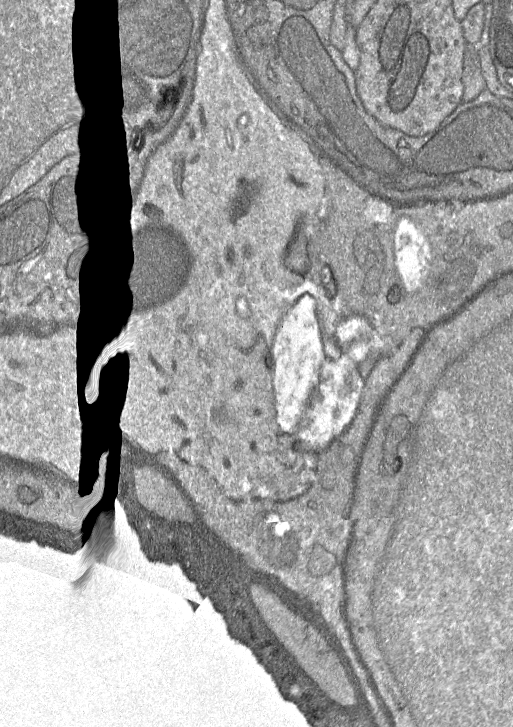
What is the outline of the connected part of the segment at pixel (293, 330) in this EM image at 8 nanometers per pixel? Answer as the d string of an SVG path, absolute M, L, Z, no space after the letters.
M304 294L300 297L300 299L286 311L280 322L271 347L270 357L272 360L277 422L284 433L293 433L296 430L296 426L299 424L306 406L312 397L318 382L320 368L326 360L323 345L325 335L324 329L321 329L320 326L316 300L309 294Z

